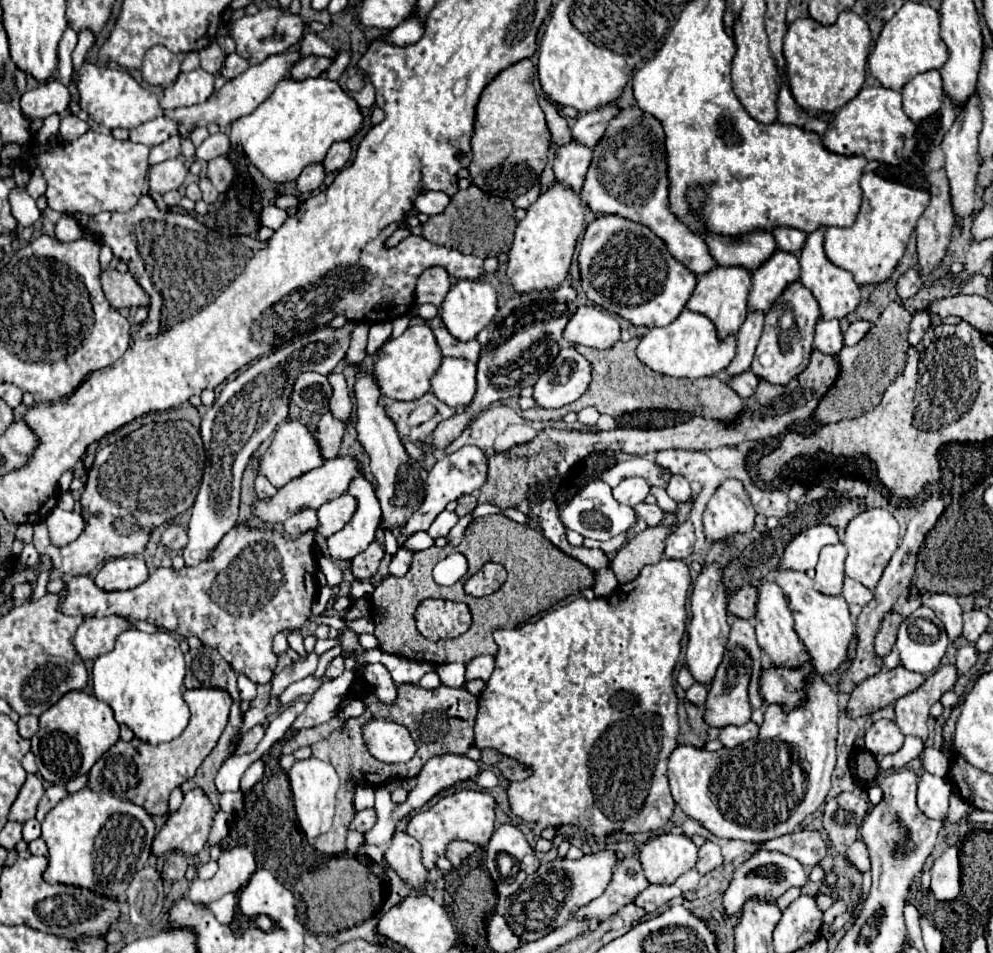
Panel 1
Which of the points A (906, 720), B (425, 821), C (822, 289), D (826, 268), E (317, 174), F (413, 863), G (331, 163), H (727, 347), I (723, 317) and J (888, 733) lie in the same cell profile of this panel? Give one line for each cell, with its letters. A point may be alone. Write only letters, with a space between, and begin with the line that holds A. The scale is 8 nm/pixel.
A
B
C D
E
F
G
H
I
J

